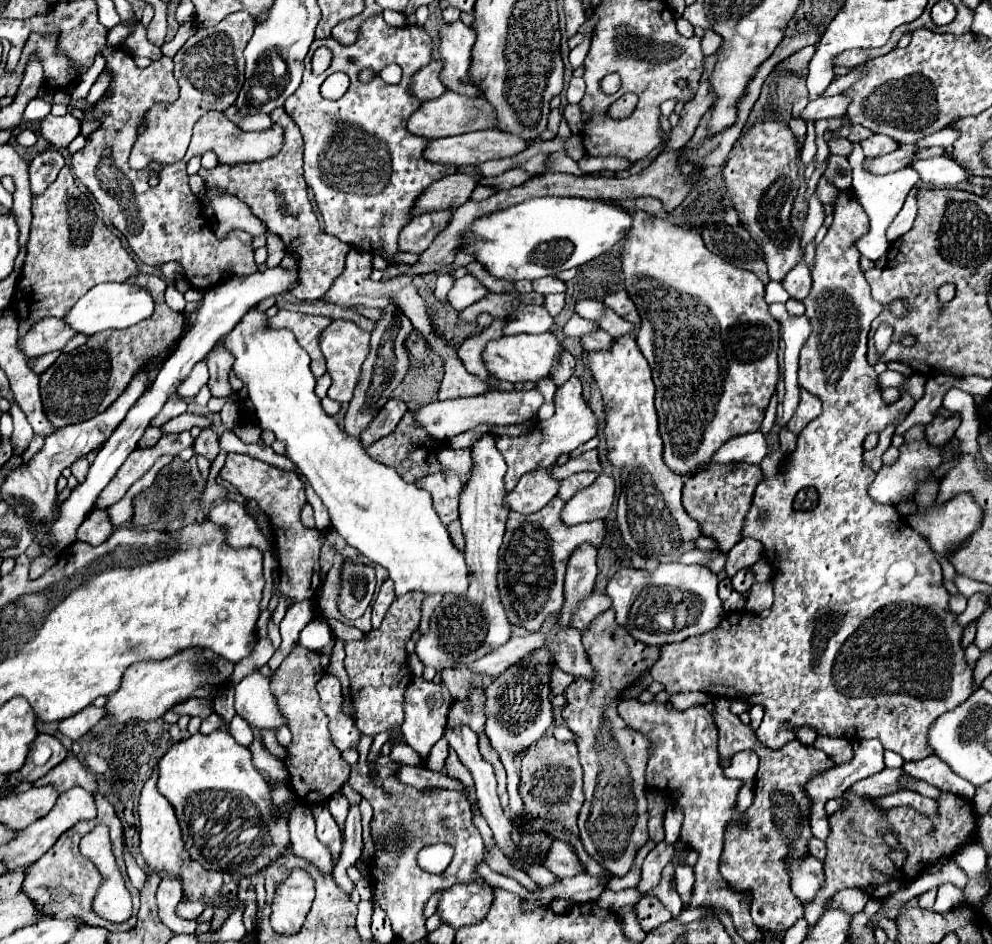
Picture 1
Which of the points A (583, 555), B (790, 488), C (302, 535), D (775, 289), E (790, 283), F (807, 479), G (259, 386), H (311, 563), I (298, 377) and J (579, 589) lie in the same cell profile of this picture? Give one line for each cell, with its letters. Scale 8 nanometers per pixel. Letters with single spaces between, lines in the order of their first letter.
A J
B F
C H
D
E
G I

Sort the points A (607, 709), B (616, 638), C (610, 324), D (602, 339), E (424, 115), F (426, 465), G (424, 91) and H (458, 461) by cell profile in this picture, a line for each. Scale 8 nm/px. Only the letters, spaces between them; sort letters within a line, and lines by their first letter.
A B
C
D
E
F
G
H

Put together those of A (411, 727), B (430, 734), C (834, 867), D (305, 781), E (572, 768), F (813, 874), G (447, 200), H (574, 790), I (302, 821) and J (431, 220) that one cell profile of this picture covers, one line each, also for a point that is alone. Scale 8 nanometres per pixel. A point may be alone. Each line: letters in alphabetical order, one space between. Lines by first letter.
A B
C
D
E H
F
G
I
J

